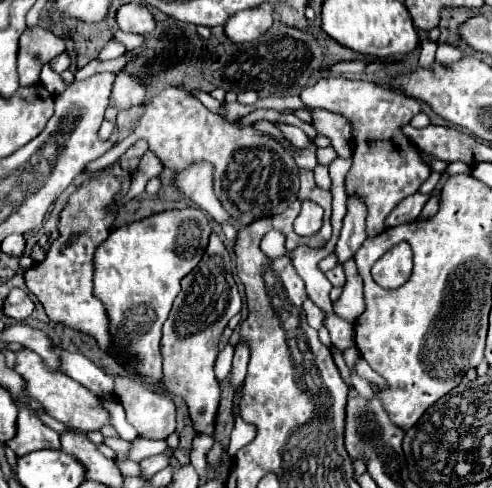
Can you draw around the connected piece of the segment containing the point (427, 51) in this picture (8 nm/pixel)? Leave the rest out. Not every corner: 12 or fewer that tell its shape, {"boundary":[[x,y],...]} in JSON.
{"boundary":[[421,34],[419,66],[429,66],[435,60],[437,44]]}

